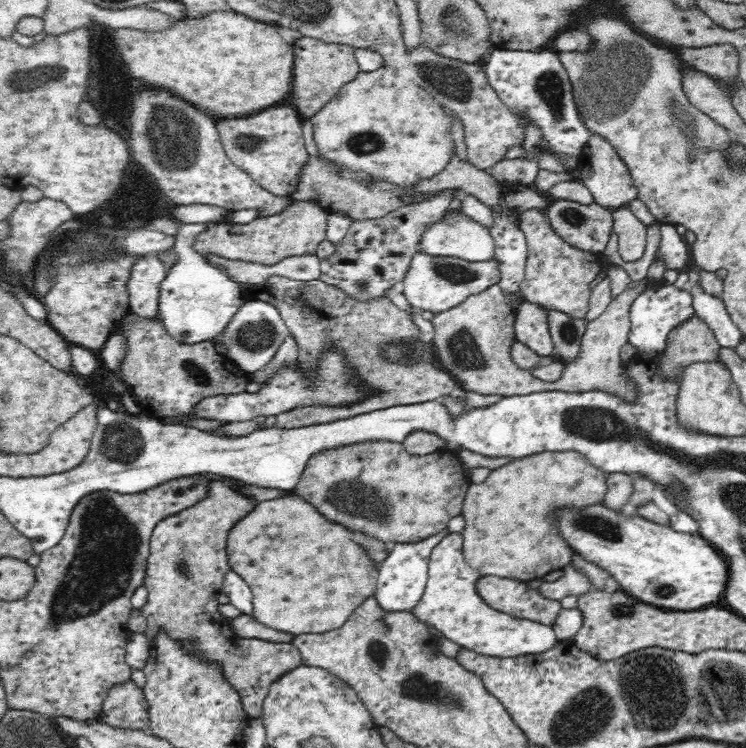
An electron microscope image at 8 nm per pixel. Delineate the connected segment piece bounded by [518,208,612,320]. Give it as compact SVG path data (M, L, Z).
M540 208L526 210L518 214L522 220L522 236L526 238L528 260L526 260L526 280L522 282L522 298L532 304L542 304L554 310L562 310L574 318L584 318L590 308L590 284L606 272L612 264L604 260L604 254L592 254L578 250L568 242L554 236L550 222L544 218Z

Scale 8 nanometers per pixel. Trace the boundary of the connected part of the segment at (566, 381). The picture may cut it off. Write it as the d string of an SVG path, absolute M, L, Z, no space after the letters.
M644 280L632 282L620 296L616 296L608 308L588 322L586 332L582 336L578 356L566 364L564 374L556 382L542 382L536 380L530 372L514 366L510 362L510 348L516 344L514 334L514 320L518 306L508 304L508 298L500 292L498 286L488 288L482 294L474 294L466 298L462 304L434 314L430 320L434 324L432 342L436 354L436 366L448 372L462 390L472 390L478 394L500 394L500 396L514 396L514 394L532 394L532 392L546 392L546 390L566 390L566 392L590 392L600 390L618 396L626 404L638 402L640 386L626 370L626 362L622 362L620 352L630 334L630 304L642 288Z

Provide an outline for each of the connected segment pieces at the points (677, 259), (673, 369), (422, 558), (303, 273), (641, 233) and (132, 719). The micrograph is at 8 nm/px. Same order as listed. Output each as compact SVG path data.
M662 224L662 244L658 254L666 260L666 268L674 268L678 272L686 270L686 266L694 260L694 256L690 256L690 244L684 242L672 224Z
M694 312L690 318L680 322L680 326L674 326L674 330L668 332L658 376L662 382L674 382L680 378L682 368L690 364L718 362L720 350L722 346L706 320Z
M448 530L426 538L418 544L396 544L390 554L380 562L380 572L378 572L378 586L376 586L376 600L378 606L384 612L410 612L418 602L420 596L424 594L424 588L428 584L428 560L432 554L432 548L442 540L442 536L450 534Z
M290 256L274 266L250 264L250 262L230 262L222 258L210 258L210 264L224 264L228 266L230 280L246 282L246 284L260 284L268 276L286 276L292 280L320 280L322 276L322 260L318 256Z
M630 208L614 210L614 230L618 234L618 256L622 262L636 262L644 256L648 244L648 230L636 220Z
M130 680L126 684L114 686L108 692L104 702L104 710L100 720L114 728L132 728L150 732L150 704L146 702L146 694Z

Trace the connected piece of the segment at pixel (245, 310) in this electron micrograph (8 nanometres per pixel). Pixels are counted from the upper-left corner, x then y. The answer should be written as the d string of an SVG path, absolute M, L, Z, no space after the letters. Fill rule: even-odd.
M248 300L240 310L232 316L232 322L212 340L214 346L224 348L224 354L232 366L238 370L246 370L248 374L254 374L274 360L276 352L280 350L282 342L290 336L290 328L284 322L280 310L268 302L258 302L258 300Z

